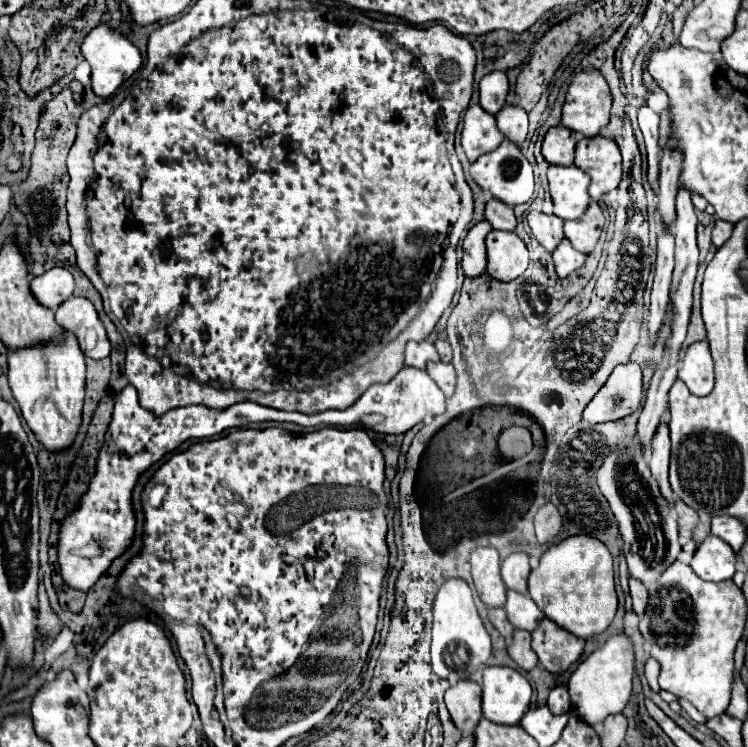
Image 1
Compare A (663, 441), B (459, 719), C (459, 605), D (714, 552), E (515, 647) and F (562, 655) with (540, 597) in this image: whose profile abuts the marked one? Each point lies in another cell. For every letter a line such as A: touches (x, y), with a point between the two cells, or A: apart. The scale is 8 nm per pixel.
A: apart
B: apart
C: apart
D: apart
E: apart
F: touches (565, 628)

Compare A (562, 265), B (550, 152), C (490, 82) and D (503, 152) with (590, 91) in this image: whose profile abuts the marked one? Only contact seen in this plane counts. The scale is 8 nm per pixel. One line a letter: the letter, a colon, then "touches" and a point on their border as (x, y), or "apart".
A: apart
B: touches (570, 129)
C: apart
D: apart

